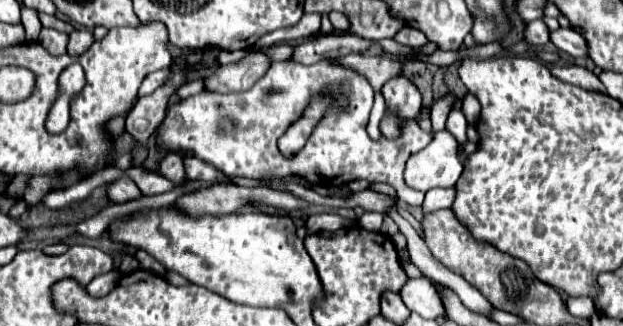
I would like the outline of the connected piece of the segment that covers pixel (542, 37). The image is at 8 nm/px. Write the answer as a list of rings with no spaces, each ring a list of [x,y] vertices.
[[[542,19],[530,21],[526,27],[526,39],[534,45],[544,45],[550,39],[550,29]]]

